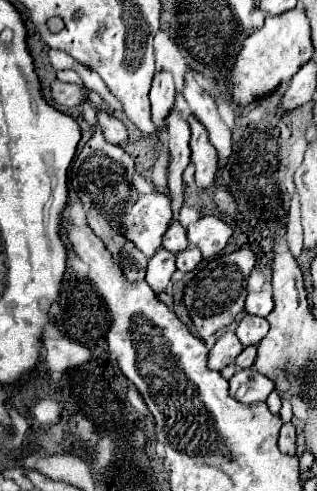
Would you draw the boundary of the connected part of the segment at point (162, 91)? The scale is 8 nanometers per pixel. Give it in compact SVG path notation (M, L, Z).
M156 71L152 89L150 89L150 103L152 103L152 113L154 113L154 123L158 123L164 129L164 115L174 107L174 79L170 71Z

